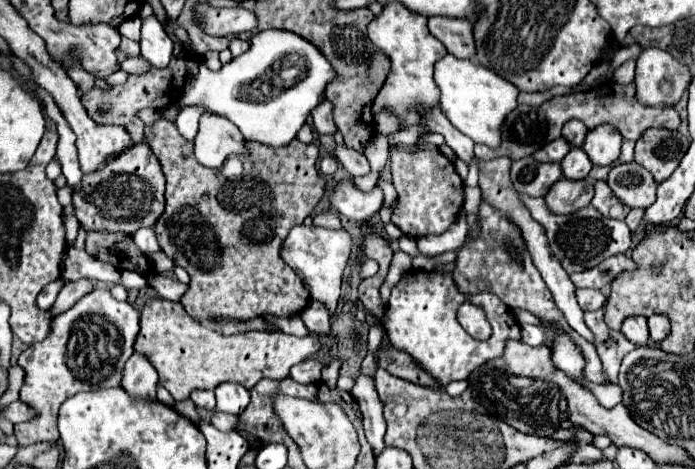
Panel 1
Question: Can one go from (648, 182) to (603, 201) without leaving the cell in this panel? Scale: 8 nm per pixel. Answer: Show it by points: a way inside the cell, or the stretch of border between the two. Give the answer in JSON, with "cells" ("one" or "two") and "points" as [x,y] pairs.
{"cells":"two","points":[[606,181],[607,185],[609,185],[609,187],[611,188],[611,191],[613,191],[613,193],[625,205],[628,205],[631,208]]}

